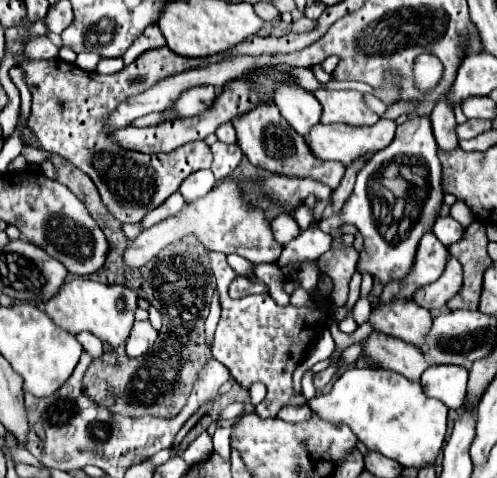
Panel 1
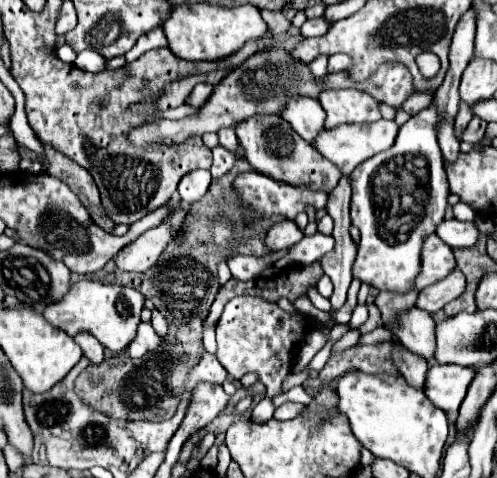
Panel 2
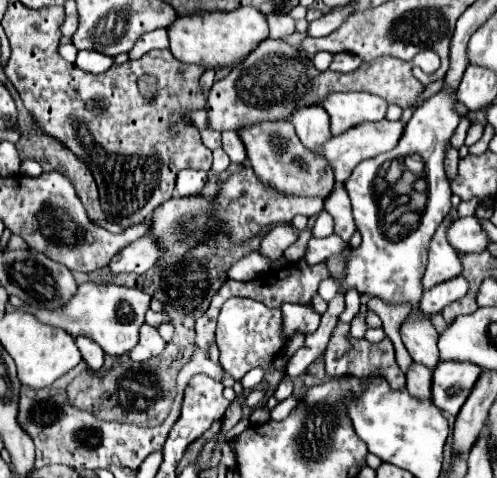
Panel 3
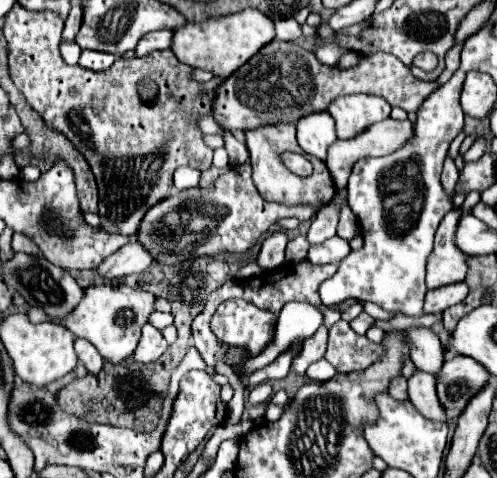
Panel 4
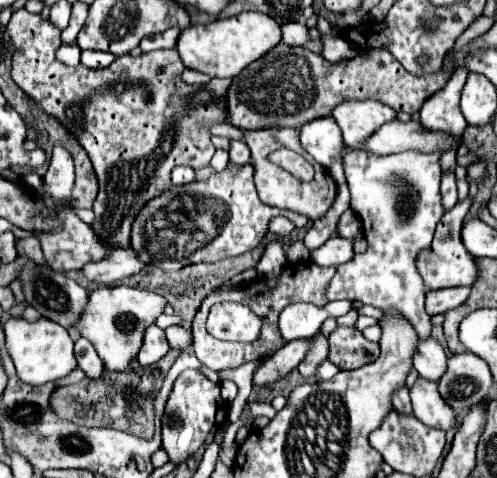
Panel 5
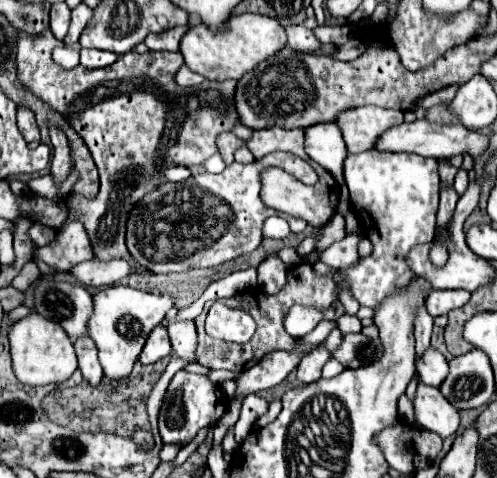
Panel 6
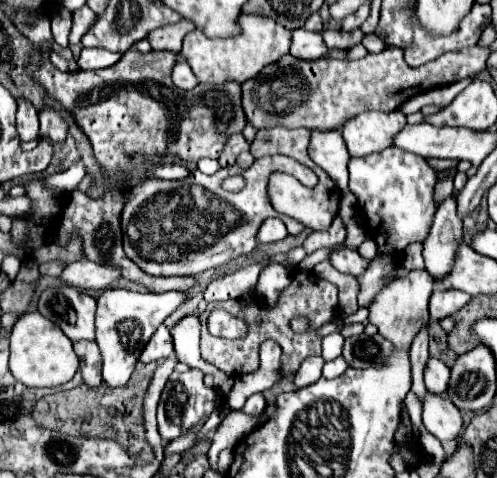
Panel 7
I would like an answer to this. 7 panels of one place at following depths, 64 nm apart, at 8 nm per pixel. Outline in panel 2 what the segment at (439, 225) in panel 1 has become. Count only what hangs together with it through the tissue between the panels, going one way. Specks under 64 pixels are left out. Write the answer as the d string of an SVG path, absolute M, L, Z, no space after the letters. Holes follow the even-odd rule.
M456 218L444 220L436 234L450 246L450 248L472 248L478 242L478 228L474 222L460 222Z

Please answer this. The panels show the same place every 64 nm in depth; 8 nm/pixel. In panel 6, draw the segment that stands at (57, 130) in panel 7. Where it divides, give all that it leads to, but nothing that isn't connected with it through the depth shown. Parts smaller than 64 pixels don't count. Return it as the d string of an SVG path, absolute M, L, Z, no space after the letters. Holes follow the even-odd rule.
M52 126L50 128L50 140L52 140L52 146L54 146L52 176L58 182L62 182L70 174L70 170L72 170L72 164L70 164L70 148L68 148L68 142L66 142L66 134L58 126Z

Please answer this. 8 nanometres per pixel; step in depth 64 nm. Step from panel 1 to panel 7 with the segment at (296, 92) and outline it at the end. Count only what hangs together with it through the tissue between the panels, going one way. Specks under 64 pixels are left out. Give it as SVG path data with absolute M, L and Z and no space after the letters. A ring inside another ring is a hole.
M312 132L308 154L340 190L348 188L350 154L340 132Z

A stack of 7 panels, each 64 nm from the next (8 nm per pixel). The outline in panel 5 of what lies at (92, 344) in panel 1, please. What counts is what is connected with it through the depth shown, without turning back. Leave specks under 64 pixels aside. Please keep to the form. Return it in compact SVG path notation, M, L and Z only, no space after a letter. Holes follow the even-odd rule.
M78 338L76 340L76 346L74 346L74 352L76 352L78 366L84 370L84 374L90 380L98 380L102 376L102 372L104 372L104 364L98 358L94 346L86 338Z

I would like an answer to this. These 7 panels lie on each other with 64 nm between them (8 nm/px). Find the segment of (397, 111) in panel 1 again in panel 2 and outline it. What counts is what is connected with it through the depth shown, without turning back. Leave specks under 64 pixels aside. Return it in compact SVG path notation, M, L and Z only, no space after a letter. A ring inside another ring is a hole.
M429 91L422 93L414 93L402 105L402 110L405 110L410 115L417 114L420 110L429 106L434 97L434 93Z

